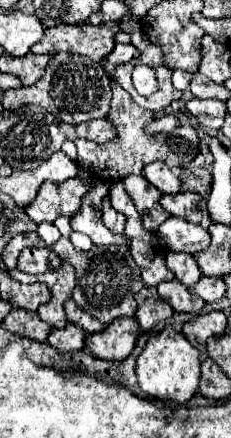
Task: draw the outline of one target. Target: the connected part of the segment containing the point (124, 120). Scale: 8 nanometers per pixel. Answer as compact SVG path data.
M111 82L113 86L113 102L111 102L111 112L109 112L109 120L115 124L117 128L117 138L115 142L109 144L95 144L91 140L75 140L77 152L79 152L79 164L81 166L91 166L91 170L95 170L95 178L103 180L107 184L115 182L115 180L123 180L129 174L141 174L141 170L155 162L161 160L167 166L185 166L189 164L197 154L199 154L199 136L197 130L191 124L191 116L183 110L177 110L177 118L181 120L181 128L175 132L163 132L157 136L147 136L143 132L143 126L153 120L163 116L161 112L149 112L143 110L119 84Z

